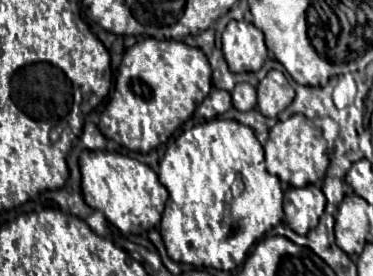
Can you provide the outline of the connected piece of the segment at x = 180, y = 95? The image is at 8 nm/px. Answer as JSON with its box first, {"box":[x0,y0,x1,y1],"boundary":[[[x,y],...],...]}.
{"box":[99,40,211,152],"boundary":[[[141,40],[123,54],[115,92],[101,114],[99,130],[105,138],[129,150],[149,152],[171,138],[205,100],[209,90],[211,66],[199,48],[175,40]]]}

